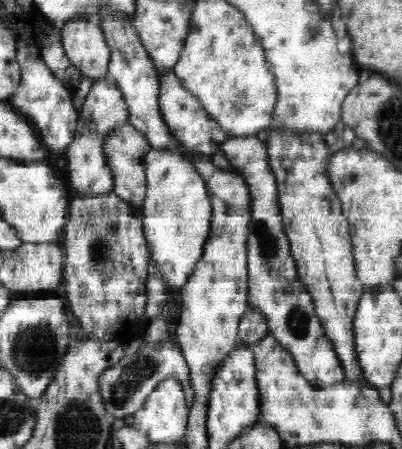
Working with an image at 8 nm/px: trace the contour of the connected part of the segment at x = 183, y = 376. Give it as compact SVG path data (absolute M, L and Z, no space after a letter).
M157 316L149 321L147 327L141 337L143 341L146 341L146 346L144 344L133 355L123 356L119 363L109 367L101 375L101 400L105 403L107 413L113 418L125 418L133 415L142 408L149 394L156 391L157 385L160 385L161 381L169 380L169 377L174 377L182 385L187 408L189 408L189 401L194 398L191 378L189 378L189 366L184 354L181 353L180 345L174 337L170 323L164 317Z

